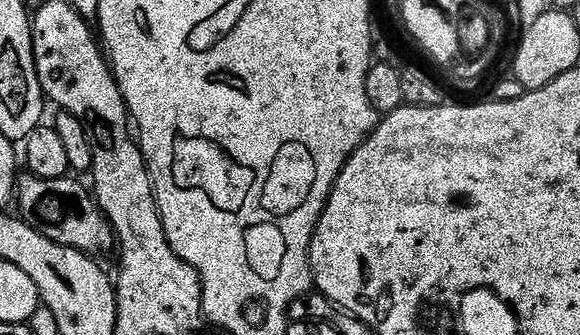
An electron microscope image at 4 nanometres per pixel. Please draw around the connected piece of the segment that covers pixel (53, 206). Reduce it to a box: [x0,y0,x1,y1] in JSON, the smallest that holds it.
[16,172,116,256]

